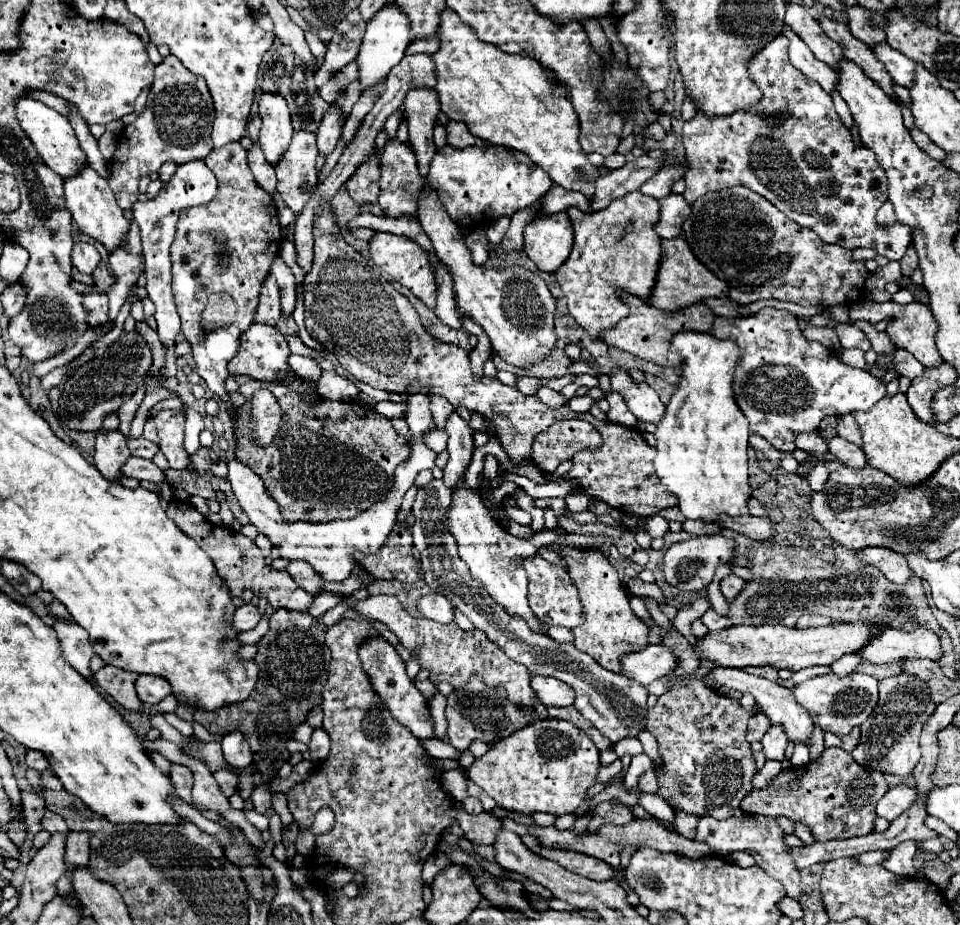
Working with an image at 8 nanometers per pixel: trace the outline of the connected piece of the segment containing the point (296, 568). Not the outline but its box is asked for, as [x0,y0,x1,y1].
[287,561,323,595]

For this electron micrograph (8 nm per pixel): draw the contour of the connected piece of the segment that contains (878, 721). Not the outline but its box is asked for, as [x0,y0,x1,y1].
[853,673,935,775]

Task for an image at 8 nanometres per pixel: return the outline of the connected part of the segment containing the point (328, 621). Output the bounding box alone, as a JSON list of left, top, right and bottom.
[321,603,349,627]

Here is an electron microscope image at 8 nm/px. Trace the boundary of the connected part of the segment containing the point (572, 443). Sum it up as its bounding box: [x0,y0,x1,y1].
[533,419,601,473]

